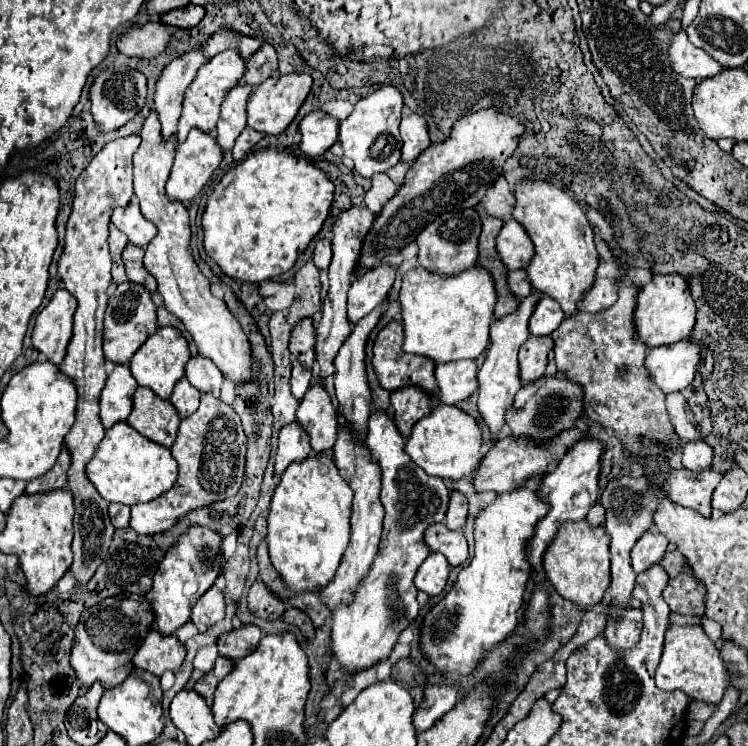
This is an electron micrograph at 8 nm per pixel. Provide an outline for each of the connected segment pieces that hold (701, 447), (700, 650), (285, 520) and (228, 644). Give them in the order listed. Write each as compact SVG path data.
M704 440L690 442L690 444L684 444L682 448L682 466L692 472L708 470L712 464L712 456L714 456L714 450L708 442Z
M698 624L696 626L670 626L666 630L662 660L656 668L656 686L660 690L666 690L666 692L680 690L690 700L700 700L700 702L718 706L724 696L726 684L728 684L728 678L724 672L724 664L720 660L720 652Z
M296 422L280 430L274 476L280 474L282 480L276 486L268 514L266 542L270 560L288 590L292 590L294 594L314 592L334 578L334 572L342 560L342 552L346 550L350 538L352 490L348 486L348 480L342 480L342 476L338 474L332 452L324 452L324 456L310 456L306 432L302 432Z
M244 624L238 630L230 630L218 638L218 652L224 658L230 658L232 662L248 656L258 648L258 642L262 638L262 632L252 626Z

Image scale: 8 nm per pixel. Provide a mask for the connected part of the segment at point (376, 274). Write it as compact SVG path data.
M380 266L354 280L348 292L348 322L356 324L362 316L370 314L380 304L394 284L396 268Z

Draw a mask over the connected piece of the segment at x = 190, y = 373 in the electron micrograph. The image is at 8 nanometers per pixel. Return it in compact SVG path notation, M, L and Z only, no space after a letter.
M192 356L186 364L186 378L188 382L198 388L202 394L212 392L214 396L220 396L220 388L224 382L224 376L220 368L206 356Z

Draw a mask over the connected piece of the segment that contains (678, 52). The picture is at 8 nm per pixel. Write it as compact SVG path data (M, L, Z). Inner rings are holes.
M682 30L672 38L672 44L668 48L668 60L676 74L684 78L694 78L696 82L722 72L722 68L718 68L718 62L706 56L706 52L702 52L700 48L694 48L686 32Z

